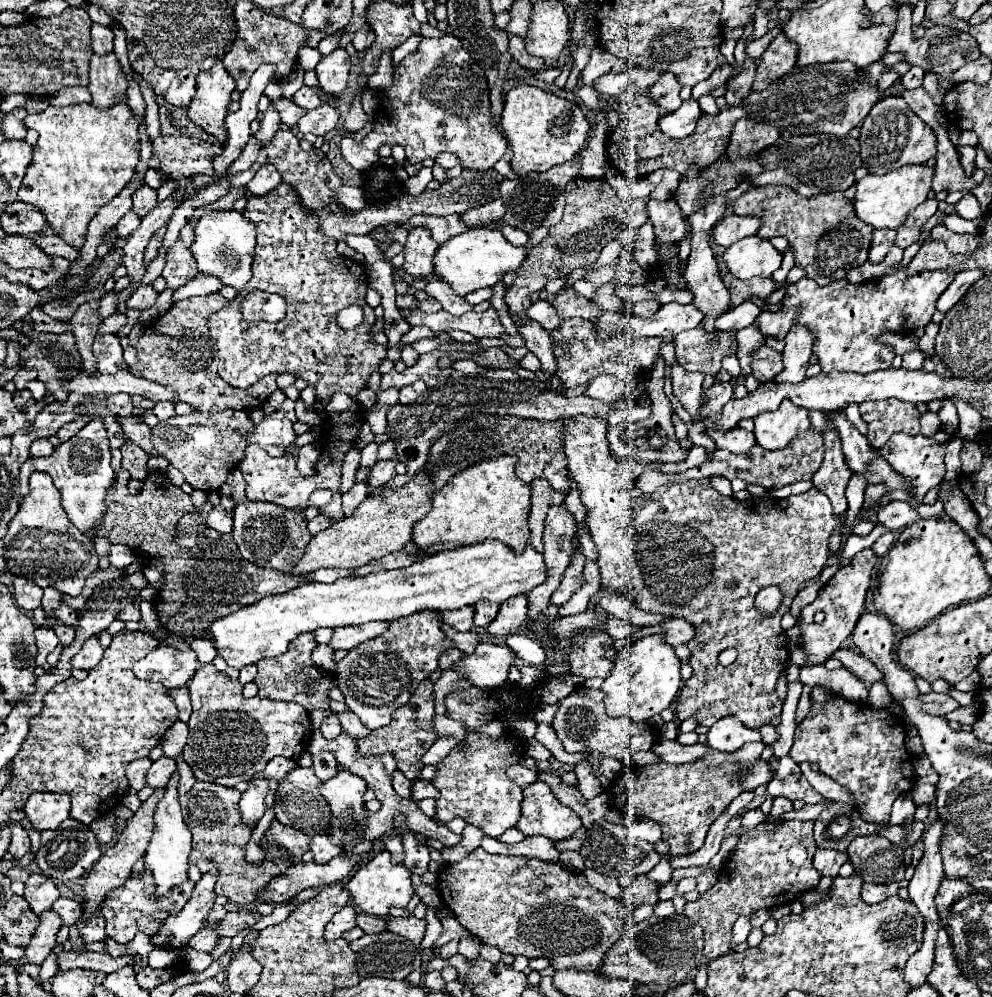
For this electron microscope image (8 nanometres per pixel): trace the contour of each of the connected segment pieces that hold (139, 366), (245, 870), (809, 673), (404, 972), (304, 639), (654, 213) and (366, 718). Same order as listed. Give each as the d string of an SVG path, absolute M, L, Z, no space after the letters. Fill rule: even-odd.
M208 294L208 296L192 296L180 302L174 302L174 306L158 318L156 324L148 326L144 330L144 336L136 344L138 350L138 362L130 366L130 372L134 376L170 386L182 402L188 402L200 412L222 412L222 410L252 410L264 404L264 400L278 388L276 386L276 374L270 374L252 384L250 388L234 388L226 384L216 370L216 356L214 356L214 340L210 336L210 330L206 326L210 314L228 308L228 300L220 294Z
M196 782L194 788L180 796L180 806L184 814L184 822L192 832L192 852L188 862L196 864L202 874L210 870L218 870L216 874L216 894L226 896L236 904L250 904L256 898L256 892L262 890L272 878L282 874L290 864L294 864L292 856L270 856L264 852L264 864L254 866L246 862L246 846L252 838L252 830L248 824L242 824L242 816L238 812L240 792L236 788Z
M812 666L812 668L800 668L800 682L808 686L822 686L826 690L834 690L846 700L852 702L864 702L868 696L868 690L864 688L864 682L860 682L850 670L836 668L828 670L824 666Z
M382 932L378 936L362 936L350 942L356 954L360 978L382 976L392 980L404 980L412 970L422 968L418 948L404 936Z
M306 632L302 636L296 636L292 642L290 642L290 648L288 652L284 652L282 656L276 656L276 658L268 658L268 660L262 660L258 664L258 676L256 676L256 684L258 684L258 696L260 698L270 698L270 700L288 700L288 702L298 702L300 706L304 706L306 710L318 710L318 708L328 708L328 690L332 686L336 686L336 676L334 674L326 674L326 672L320 672L310 654L312 650L316 648L316 640L314 640L314 634ZM304 678L310 678L312 680L312 686L314 686L314 694L306 694L304 692Z
M650 198L648 216L650 216L650 222L654 224L654 234L658 242L680 242L688 232L684 214L678 208L674 198L664 202Z
M414 612L406 620L394 620L382 636L358 644L336 664L346 706L370 730L390 724L392 712L410 700L414 688L438 668L438 658L450 648L456 644L442 632L438 612Z

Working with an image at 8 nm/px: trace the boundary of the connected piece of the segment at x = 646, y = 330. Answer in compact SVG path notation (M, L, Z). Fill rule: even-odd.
M664 304L660 310L650 318L630 318L630 332L632 336L662 336L664 340L672 340L678 332L692 330L700 326L702 312L694 308L694 304Z

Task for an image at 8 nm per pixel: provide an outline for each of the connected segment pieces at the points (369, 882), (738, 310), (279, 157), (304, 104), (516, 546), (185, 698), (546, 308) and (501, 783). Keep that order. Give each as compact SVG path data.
M382 850L374 854L348 882L348 890L356 902L356 906L372 916L388 916L390 908L404 908L414 896L414 888L410 884L410 870L404 864L392 864L390 852Z
M750 300L742 302L742 306L736 306L736 308L722 312L722 316L718 316L718 320L714 322L714 330L728 330L728 332L742 330L758 318L758 312L760 310L754 302L750 302Z
M278 130L276 136L272 138L272 142L260 150L258 160L248 170L230 178L232 186L238 186L238 188L246 186L252 180L252 176L258 172L258 168L264 164L274 164L278 168L278 172L282 174L282 180L300 192L300 200L306 208L312 208L312 210L334 208L334 212L344 212L342 206L338 204L338 196L336 196L336 190L342 186L342 180L334 174L332 164L328 162L326 154L322 150L316 150L316 148L312 148L308 152L302 150L296 134L292 134L290 130Z
M302 86L296 94L294 94L294 104L298 104L300 108L304 108L304 110L314 110L314 108L318 108L322 102L320 102L320 98L318 98L318 94L312 90L312 88L308 88L308 86Z
M496 456L496 458L482 460L474 466L458 472L458 476L454 476L454 480L450 480L450 484L446 484L442 488L442 492L434 494L434 506L428 512L428 516L424 516L422 520L418 520L418 524L414 524L412 540L418 544L418 548L426 550L428 546L438 544L438 542L456 542L456 544L470 546L470 544L478 544L482 540L494 538L494 540L508 544L514 552L522 554L528 544L528 538L530 538L528 512L530 512L532 488L530 488L530 484L524 484L516 476L516 472L514 472L516 462L518 462L516 456Z
M176 688L176 690L170 690L170 696L174 698L176 706L178 706L178 718L182 722L188 722L190 718L190 712L192 712L192 706L190 706L190 696L188 696L188 688Z
M546 300L534 302L534 304L526 310L526 314L528 314L530 318L534 318L536 322L540 322L540 326L546 328L546 330L554 330L554 328L558 328L558 324L562 324L562 318L558 316L556 308L554 308L550 302L546 302Z
M468 732L464 744L456 746L444 762L440 762L438 774L432 784L440 790L440 798L436 800L436 820L446 824L454 818L464 818L468 824L478 826L488 836L496 838L504 830L512 828L520 818L520 802L522 802L522 788L518 788L508 776L508 766L516 764L526 752L524 738L504 732L500 738L492 740L482 732Z

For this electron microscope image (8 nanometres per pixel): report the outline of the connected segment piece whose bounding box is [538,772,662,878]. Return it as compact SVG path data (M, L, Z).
M538 772L538 778L542 782L546 782L552 790L552 794L566 806L570 806L584 822L584 828L586 828L586 840L582 842L582 858L584 858L584 864L586 868L594 868L598 874L604 874L604 876L610 876L610 878L620 878L622 874L626 872L634 872L634 874L648 874L658 862L660 862L660 854L654 850L652 844L648 842L642 842L642 840L626 840L626 826L622 824L610 824L604 820L604 814L608 812L610 804L608 804L608 794L600 794L598 798L592 798L592 800L586 800L578 788L572 788L572 786L566 786L558 772Z

